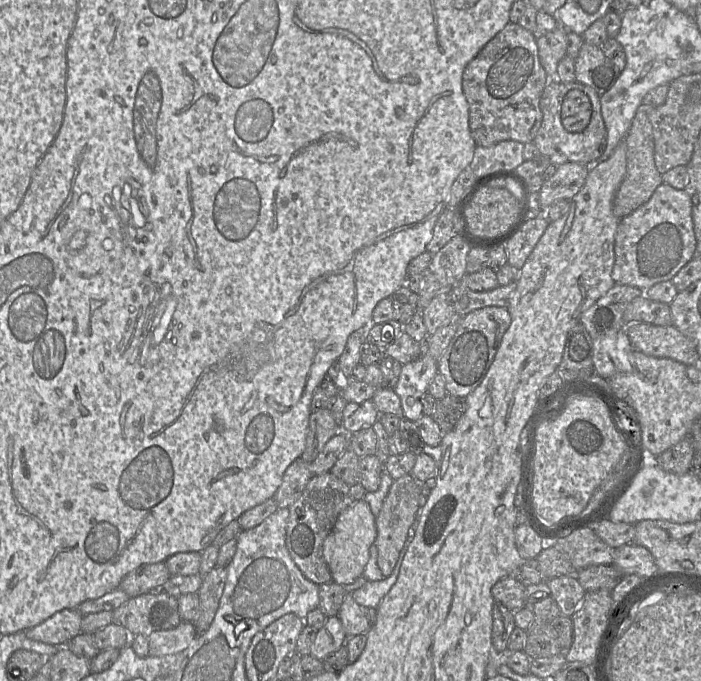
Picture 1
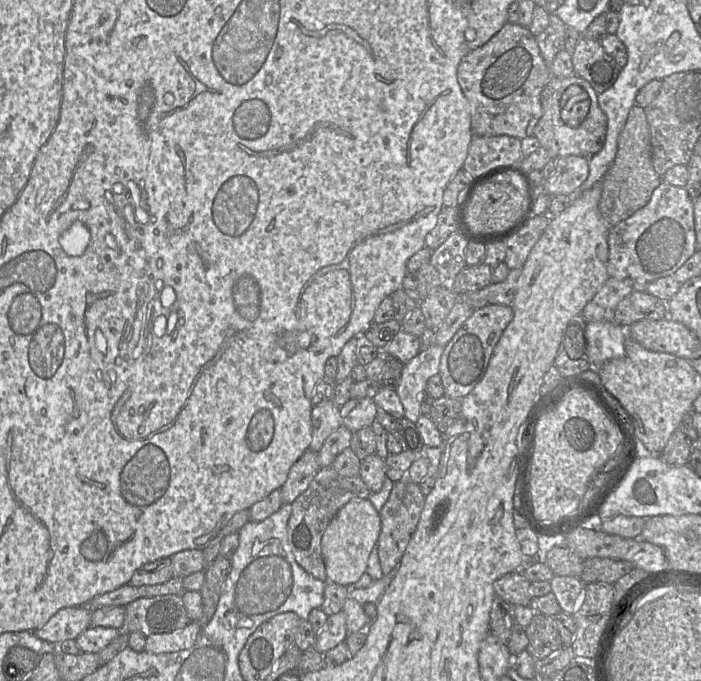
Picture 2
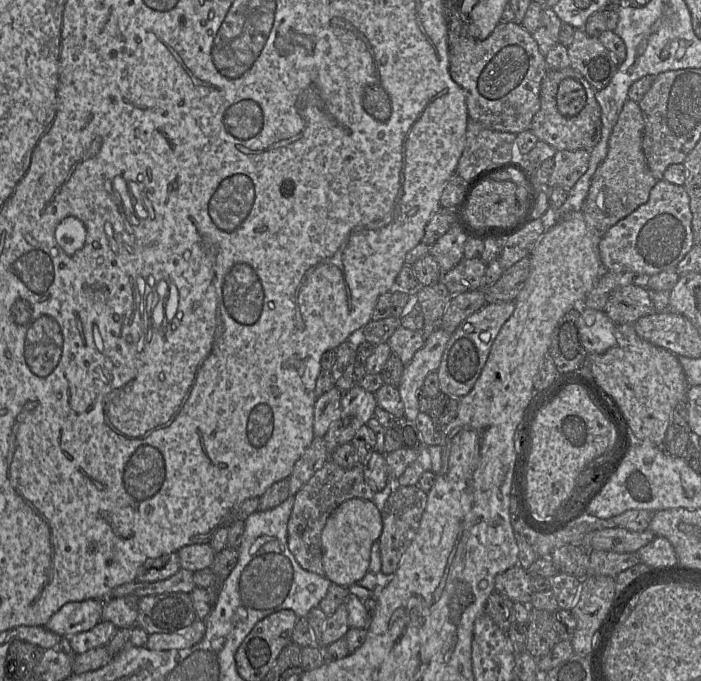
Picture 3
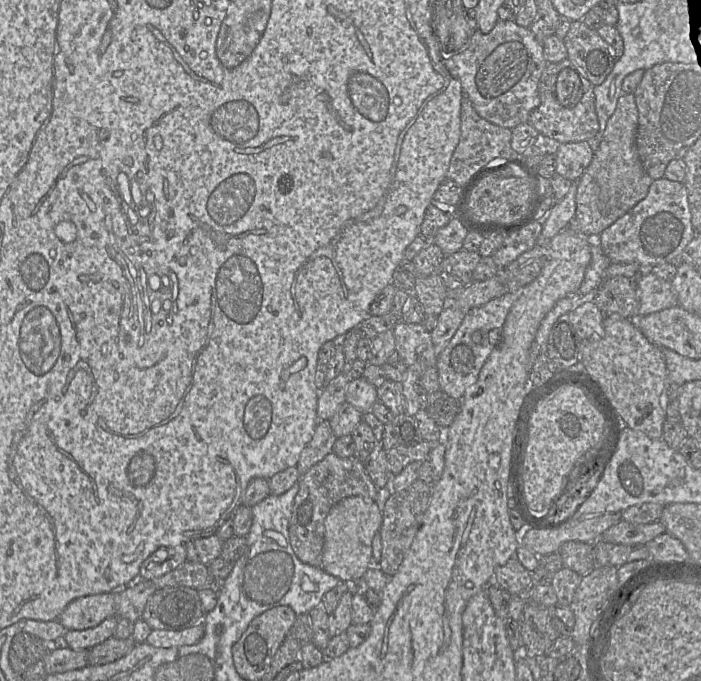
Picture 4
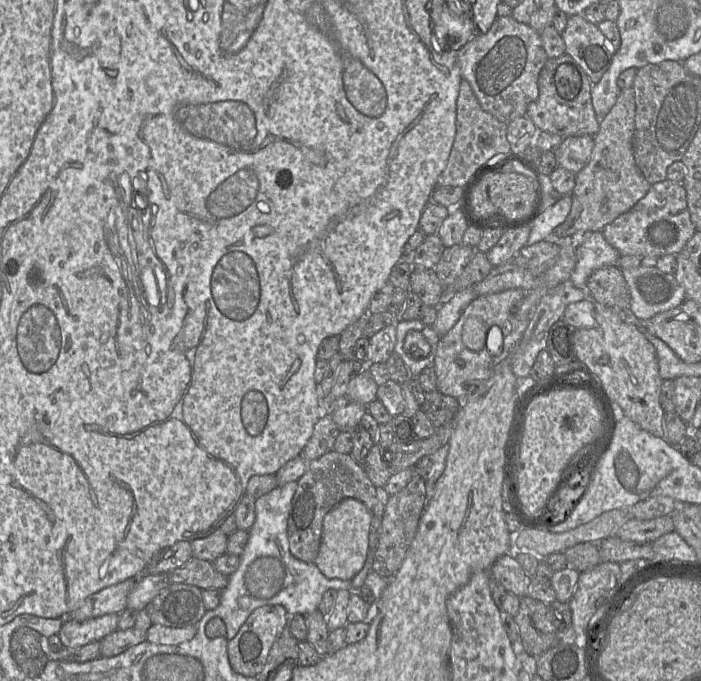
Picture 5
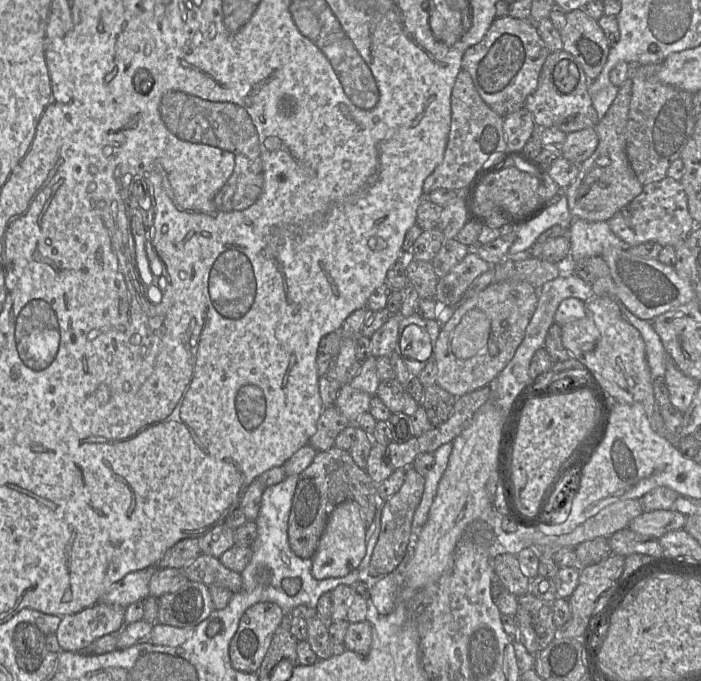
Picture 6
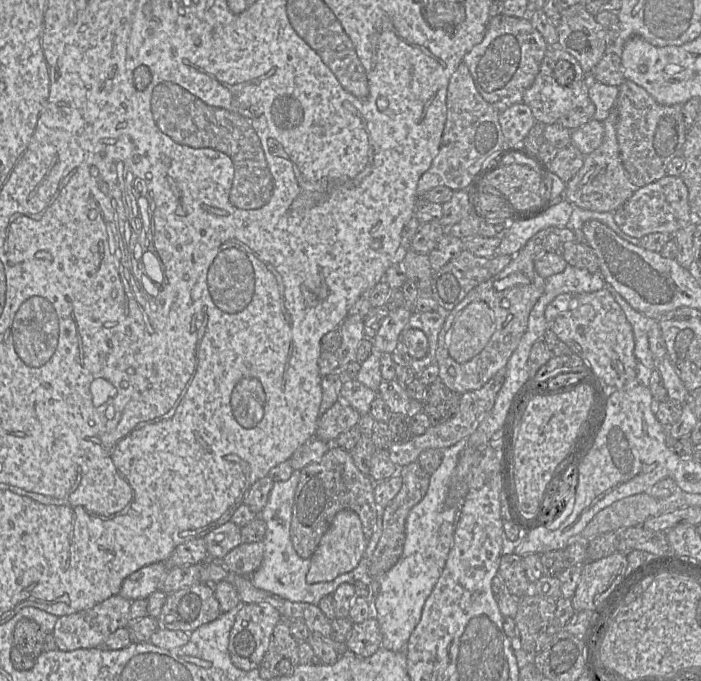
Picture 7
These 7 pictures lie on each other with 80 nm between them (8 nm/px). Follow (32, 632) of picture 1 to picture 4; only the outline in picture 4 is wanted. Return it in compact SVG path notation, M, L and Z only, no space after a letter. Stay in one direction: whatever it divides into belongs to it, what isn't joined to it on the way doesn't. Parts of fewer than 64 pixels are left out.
M115 592L99 593L72 600L57 619L69 630L86 630L116 615Z

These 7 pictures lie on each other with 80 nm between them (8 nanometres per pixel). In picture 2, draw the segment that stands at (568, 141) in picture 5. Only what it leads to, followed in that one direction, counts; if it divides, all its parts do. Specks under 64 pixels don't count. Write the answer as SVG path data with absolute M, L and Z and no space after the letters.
M569 155L555 159L554 172L544 181L543 190L549 196L577 197L578 188L589 174L588 158Z

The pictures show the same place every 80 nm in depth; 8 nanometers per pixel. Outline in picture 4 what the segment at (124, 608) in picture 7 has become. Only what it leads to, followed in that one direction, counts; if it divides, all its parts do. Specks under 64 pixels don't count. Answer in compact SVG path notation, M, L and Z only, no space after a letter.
M118 617L106 618L99 625L86 630L69 630L64 634L68 647L73 650L90 650L94 646L114 636Z

